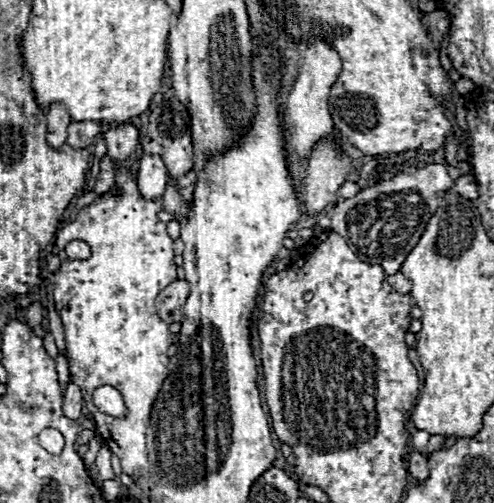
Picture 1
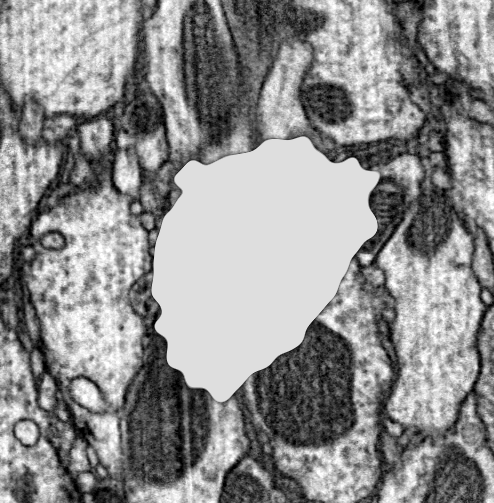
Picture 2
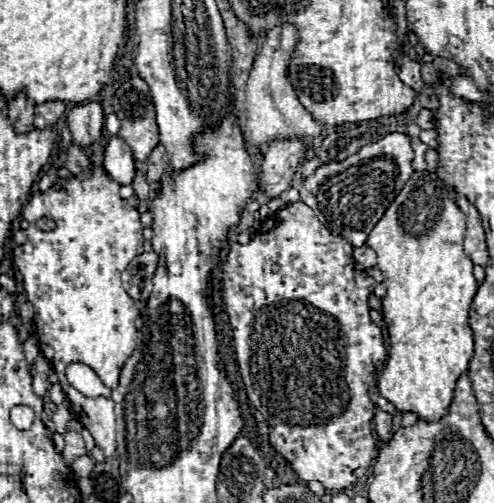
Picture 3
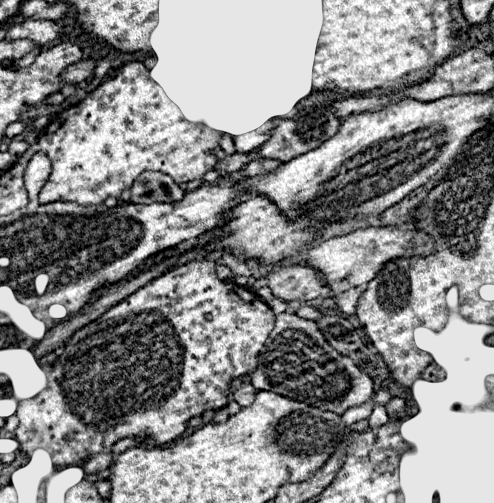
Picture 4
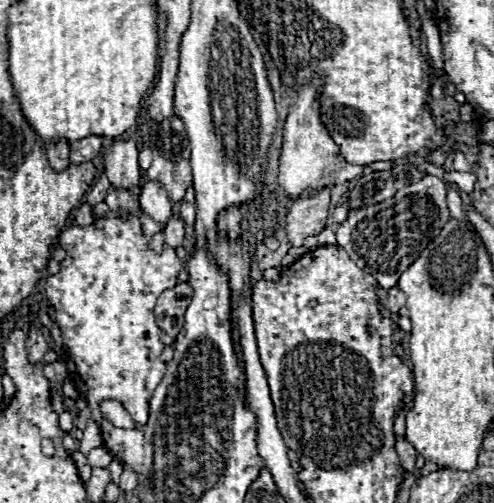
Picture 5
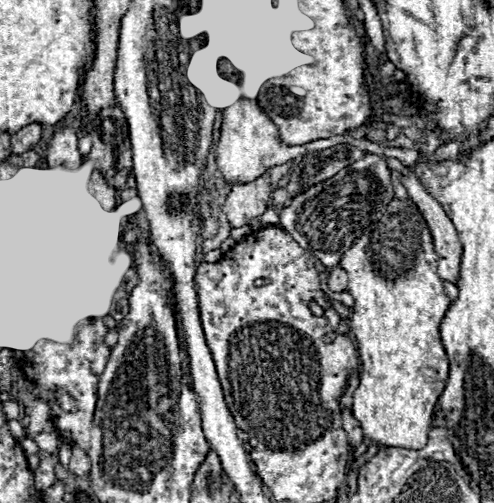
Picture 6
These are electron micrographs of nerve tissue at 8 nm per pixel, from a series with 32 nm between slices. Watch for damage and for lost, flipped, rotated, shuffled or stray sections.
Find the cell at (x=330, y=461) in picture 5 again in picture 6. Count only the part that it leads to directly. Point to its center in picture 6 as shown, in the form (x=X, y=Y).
(x=283, y=386)

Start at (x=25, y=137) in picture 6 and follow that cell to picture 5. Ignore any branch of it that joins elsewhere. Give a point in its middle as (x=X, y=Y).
(x=88, y=149)

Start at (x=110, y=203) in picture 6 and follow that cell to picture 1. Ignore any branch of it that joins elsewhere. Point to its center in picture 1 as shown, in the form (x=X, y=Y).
(x=153, y=179)

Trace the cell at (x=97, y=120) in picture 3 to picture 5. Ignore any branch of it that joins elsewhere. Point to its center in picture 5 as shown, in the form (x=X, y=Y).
(x=123, y=167)

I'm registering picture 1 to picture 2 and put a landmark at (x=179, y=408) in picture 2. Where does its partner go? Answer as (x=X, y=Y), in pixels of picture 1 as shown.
(x=204, y=417)

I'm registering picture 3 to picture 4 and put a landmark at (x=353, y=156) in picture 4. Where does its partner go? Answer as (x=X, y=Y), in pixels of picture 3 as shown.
(x=175, y=77)

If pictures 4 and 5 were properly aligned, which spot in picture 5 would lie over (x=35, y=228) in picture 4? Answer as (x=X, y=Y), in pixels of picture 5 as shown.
(x=166, y=435)

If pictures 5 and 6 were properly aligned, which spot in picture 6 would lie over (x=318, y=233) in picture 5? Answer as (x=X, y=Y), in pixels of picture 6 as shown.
(x=260, y=213)

